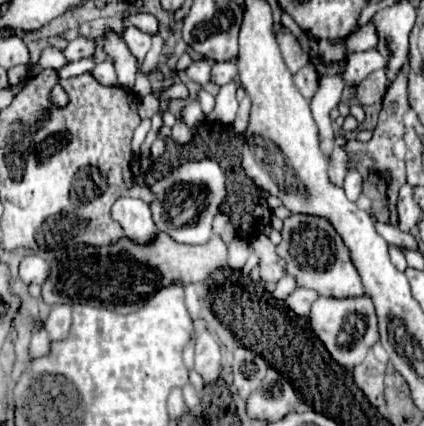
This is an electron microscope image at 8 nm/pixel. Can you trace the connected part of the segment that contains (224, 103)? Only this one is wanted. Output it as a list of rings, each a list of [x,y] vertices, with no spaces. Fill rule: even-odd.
[[[233,82],[221,86],[219,94],[217,94],[217,104],[213,108],[211,114],[207,114],[207,120],[215,120],[215,122],[221,122],[221,124],[231,124],[235,120],[235,114],[237,114],[237,98],[235,98],[235,90],[237,86]]]

